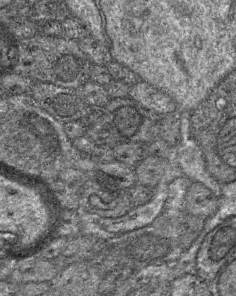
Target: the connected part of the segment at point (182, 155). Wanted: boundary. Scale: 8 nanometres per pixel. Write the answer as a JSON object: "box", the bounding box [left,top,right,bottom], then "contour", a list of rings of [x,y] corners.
{"box":[173,112,210,190],"contour":[[[178,112],[180,142],[173,150],[173,160],[191,182],[202,183],[210,190],[208,172],[203,153],[191,134],[191,112]]]}

